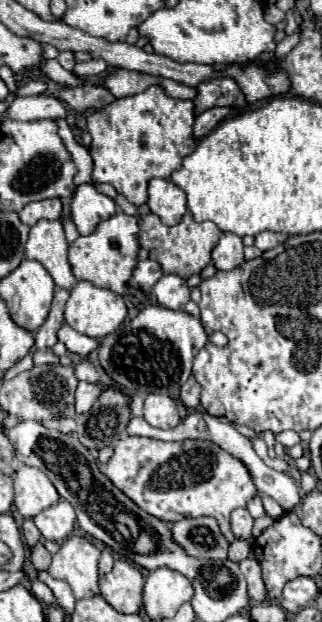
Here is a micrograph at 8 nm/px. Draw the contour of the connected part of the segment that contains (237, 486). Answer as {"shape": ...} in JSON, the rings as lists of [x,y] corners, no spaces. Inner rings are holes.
{"shape":[[[122,437],[114,449],[114,455],[106,465],[100,467],[102,473],[126,495],[130,497],[142,511],[148,515],[154,515],[162,519],[164,523],[176,523],[186,517],[200,517],[200,515],[210,515],[218,521],[222,535],[226,537],[228,543],[232,543],[232,531],[230,531],[230,513],[238,507],[246,507],[250,499],[258,495],[258,489],[252,481],[252,475],[248,467],[218,447],[212,441],[158,441],[158,439],[148,439],[148,437]]]}

